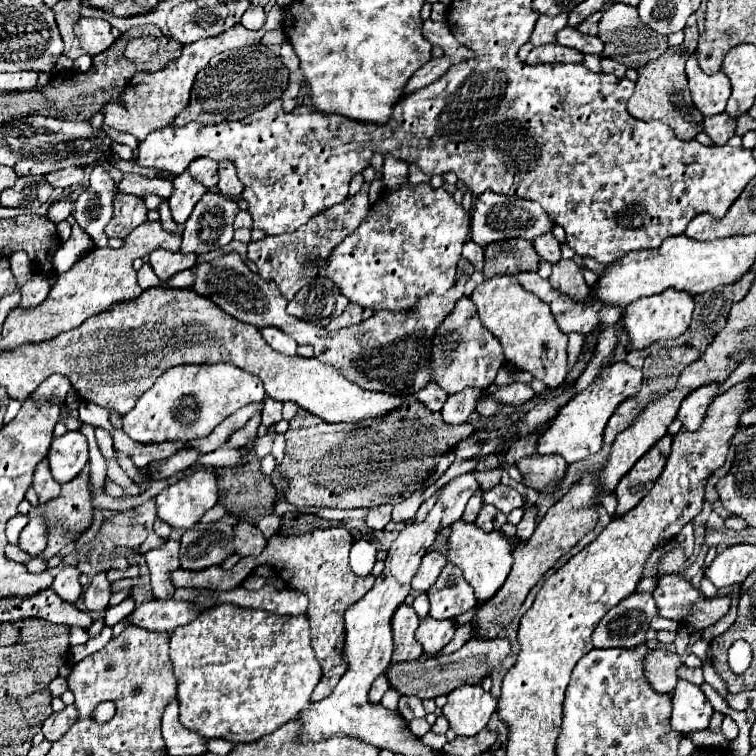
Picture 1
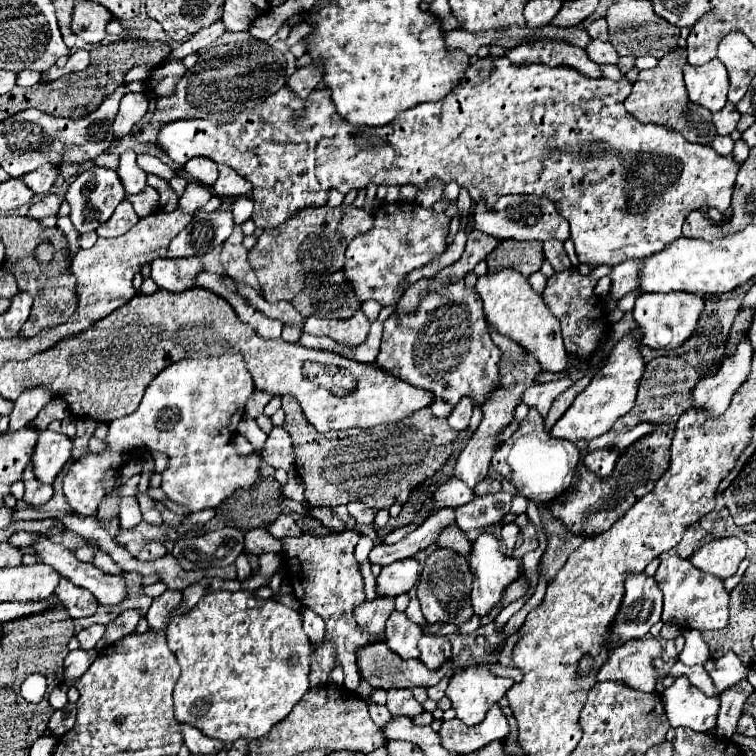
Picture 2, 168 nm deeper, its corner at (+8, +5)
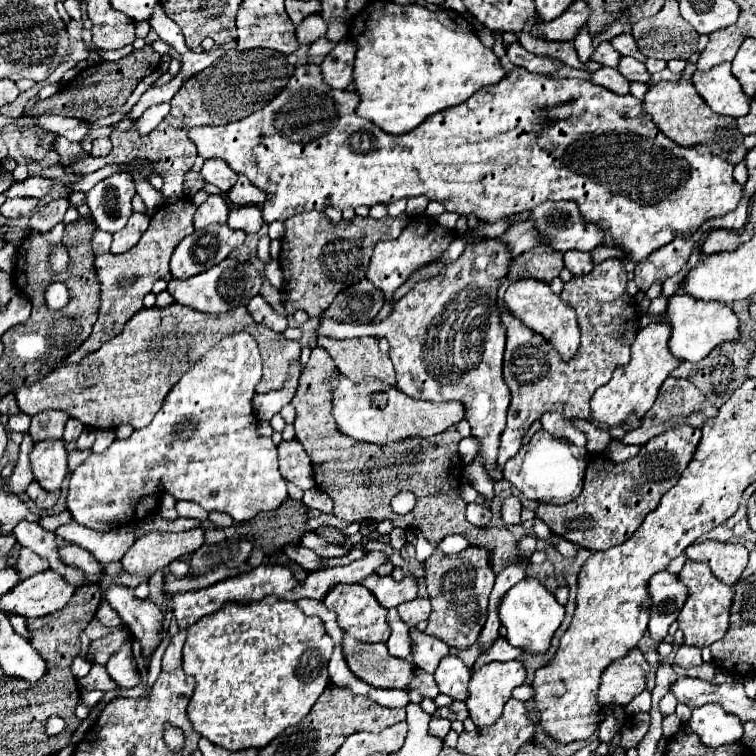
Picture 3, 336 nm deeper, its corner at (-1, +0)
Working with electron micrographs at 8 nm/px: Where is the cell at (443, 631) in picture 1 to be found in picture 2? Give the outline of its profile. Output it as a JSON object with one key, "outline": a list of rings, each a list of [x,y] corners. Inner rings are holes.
{"outline":[[[423,635],[421,643],[419,643],[419,649],[421,649],[419,659],[427,669],[439,669],[445,663],[445,659],[447,661],[451,659],[451,645],[449,645],[447,637]]]}

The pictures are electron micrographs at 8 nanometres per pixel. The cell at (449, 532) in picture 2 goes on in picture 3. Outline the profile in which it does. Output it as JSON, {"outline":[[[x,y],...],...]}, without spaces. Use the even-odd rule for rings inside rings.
{"outline":[[[314,348],[302,376],[298,380],[298,390],[292,398],[292,406],[296,408],[296,440],[302,442],[310,456],[314,468],[314,480],[320,490],[324,490],[334,500],[334,514],[346,522],[360,520],[384,520],[390,518],[398,528],[416,528],[424,534],[424,538],[438,546],[444,536],[460,534],[470,546],[486,548],[490,552],[490,566],[498,574],[506,564],[520,562],[516,554],[516,538],[504,528],[474,528],[466,516],[466,502],[460,498],[460,456],[458,442],[460,434],[456,428],[448,428],[438,436],[430,438],[412,438],[398,440],[398,444],[366,444],[356,442],[340,432],[336,432],[336,424],[330,408],[330,392],[328,392],[328,376],[336,370],[334,360],[328,356],[324,348]],[[366,480],[386,480],[382,488],[366,488]],[[398,492],[412,492],[416,496],[416,506],[410,514],[394,514],[390,500]]]}

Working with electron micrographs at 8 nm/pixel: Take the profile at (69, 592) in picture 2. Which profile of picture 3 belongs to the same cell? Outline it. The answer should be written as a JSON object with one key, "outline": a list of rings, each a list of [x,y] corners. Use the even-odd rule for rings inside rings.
{"outline":[[[100,602],[98,610],[96,610],[96,620],[100,620],[108,628],[118,628],[122,622],[118,618],[118,614],[114,612],[114,608],[110,608],[110,604],[106,604],[106,602]]]}

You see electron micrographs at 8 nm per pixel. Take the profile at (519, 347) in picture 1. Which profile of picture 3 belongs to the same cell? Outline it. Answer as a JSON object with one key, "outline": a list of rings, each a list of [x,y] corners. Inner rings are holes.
{"outline":[[[522,278],[512,282],[504,292],[504,304],[508,306],[510,314],[522,320],[522,324],[526,324],[530,330],[540,334],[546,342],[550,342],[564,362],[570,362],[570,358],[576,354],[580,344],[580,328],[576,322],[576,312],[568,304],[564,304],[560,296],[552,294],[546,282],[534,278]]]}

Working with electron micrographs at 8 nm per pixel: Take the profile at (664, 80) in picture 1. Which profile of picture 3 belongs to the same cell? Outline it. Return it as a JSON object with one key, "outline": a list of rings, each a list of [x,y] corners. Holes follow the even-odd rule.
{"outline":[[[692,62],[686,64],[684,74],[680,80],[670,82],[670,80],[660,80],[654,86],[648,88],[642,108],[652,116],[654,124],[664,132],[670,140],[678,142],[680,146],[694,146],[694,144],[706,144],[710,152],[716,156],[722,156],[730,164],[736,164],[744,160],[746,148],[742,146],[742,134],[736,128],[736,120],[728,116],[714,114],[706,102],[698,96],[694,84],[692,84],[692,72],[697,70],[696,65]]]}

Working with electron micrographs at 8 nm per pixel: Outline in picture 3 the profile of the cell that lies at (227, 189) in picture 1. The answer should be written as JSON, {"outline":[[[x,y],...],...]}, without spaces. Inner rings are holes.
{"outline":[[[238,176],[234,188],[228,190],[228,200],[234,204],[234,206],[248,206],[248,204],[254,204],[254,206],[262,206],[262,202],[266,200],[264,192],[260,188],[256,188],[246,176]]]}

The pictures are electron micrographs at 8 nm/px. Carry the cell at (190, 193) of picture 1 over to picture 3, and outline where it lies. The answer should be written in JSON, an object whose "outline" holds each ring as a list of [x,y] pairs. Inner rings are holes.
{"outline":[[[212,194],[204,204],[198,206],[196,214],[194,214],[194,228],[196,230],[202,230],[206,228],[208,224],[214,224],[214,222],[226,222],[226,216],[228,216],[228,204],[222,196],[216,196]]]}

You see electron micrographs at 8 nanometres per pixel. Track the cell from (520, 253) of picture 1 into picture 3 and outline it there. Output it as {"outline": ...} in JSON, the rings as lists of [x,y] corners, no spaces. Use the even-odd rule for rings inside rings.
{"outline":[[[538,244],[538,248],[532,248],[530,252],[512,258],[506,278],[510,282],[516,282],[520,278],[536,278],[548,284],[560,274],[562,268],[562,252],[550,248],[548,244]]]}

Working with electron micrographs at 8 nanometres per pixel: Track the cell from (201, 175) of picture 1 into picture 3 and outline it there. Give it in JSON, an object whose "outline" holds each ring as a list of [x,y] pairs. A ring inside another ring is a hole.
{"outline":[[[210,158],[202,166],[202,178],[214,186],[218,186],[222,192],[228,192],[228,188],[234,186],[236,174],[228,168],[228,164],[220,158]]]}

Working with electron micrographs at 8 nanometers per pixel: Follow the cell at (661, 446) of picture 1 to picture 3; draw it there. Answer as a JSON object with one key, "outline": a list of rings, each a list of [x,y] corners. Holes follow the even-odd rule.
{"outline":[[[694,426],[672,428],[670,432],[648,440],[644,446],[640,446],[638,456],[622,464],[614,464],[606,456],[592,456],[586,468],[582,494],[564,506],[540,504],[536,508],[538,518],[542,518],[554,534],[560,534],[562,538],[590,552],[622,544],[630,534],[636,532],[644,516],[658,506],[660,496],[678,482],[678,476],[688,466],[696,450],[700,434],[700,428]]]}

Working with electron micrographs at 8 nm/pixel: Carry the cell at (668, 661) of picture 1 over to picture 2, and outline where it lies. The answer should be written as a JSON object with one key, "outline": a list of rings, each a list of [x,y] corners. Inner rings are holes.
{"outline":[[[659,639],[627,641],[613,651],[609,661],[597,673],[597,681],[615,681],[635,691],[653,693],[657,675],[651,661],[661,657],[661,653],[663,647]]]}

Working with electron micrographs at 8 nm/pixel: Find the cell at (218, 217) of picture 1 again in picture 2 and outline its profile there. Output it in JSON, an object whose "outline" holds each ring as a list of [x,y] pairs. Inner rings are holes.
{"outline":[[[227,199],[227,207],[223,207],[217,213],[205,213],[205,211],[197,211],[195,219],[169,243],[167,249],[167,259],[179,259],[179,257],[201,257],[209,251],[213,251],[215,247],[219,247],[221,243],[227,241],[227,237],[233,231],[233,217],[231,217],[231,209],[229,209],[229,199]]]}

